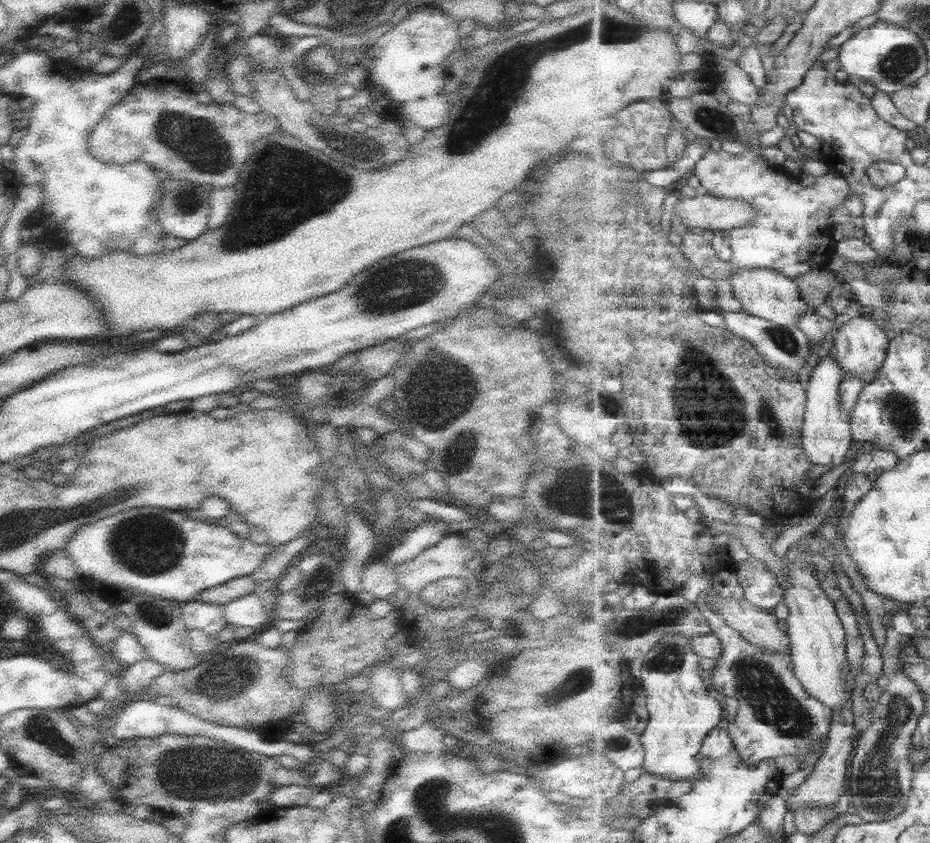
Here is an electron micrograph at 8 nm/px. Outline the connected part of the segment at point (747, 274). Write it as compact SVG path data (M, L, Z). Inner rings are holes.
M765 268L737 270L735 275L729 277L729 282L733 286L733 296L741 302L743 311L775 325L785 327L797 325L801 316L814 311L803 302L796 282L777 271Z

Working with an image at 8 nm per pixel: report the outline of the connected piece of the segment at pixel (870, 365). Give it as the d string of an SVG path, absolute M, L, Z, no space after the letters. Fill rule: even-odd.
M864 310L863 315L853 317L843 324L833 336L834 344L829 353L835 360L838 360L844 374L852 374L860 378L865 385L871 384L876 379L878 370L884 366L891 343L891 334L870 320Z

